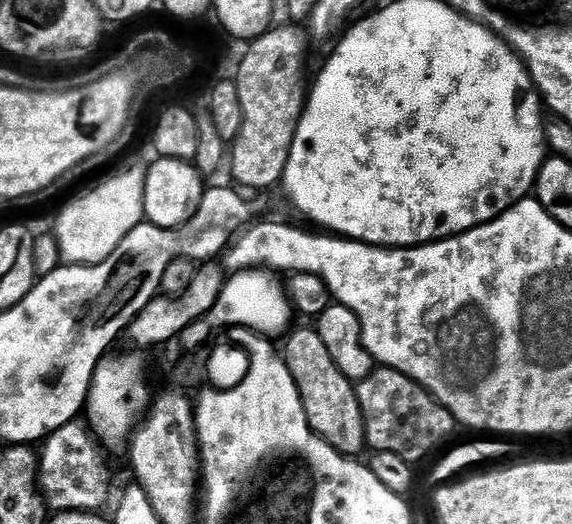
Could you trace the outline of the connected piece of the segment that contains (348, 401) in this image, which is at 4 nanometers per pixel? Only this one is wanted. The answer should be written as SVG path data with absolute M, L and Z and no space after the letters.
M317 329L294 330L284 349L286 367L292 372L292 380L300 392L304 412L310 427L332 448L347 456L358 456L366 446L366 429L362 419L362 409L358 403L355 383L350 382L336 368L324 340L320 340Z

